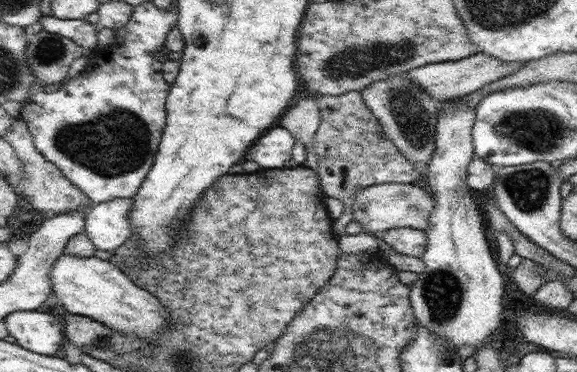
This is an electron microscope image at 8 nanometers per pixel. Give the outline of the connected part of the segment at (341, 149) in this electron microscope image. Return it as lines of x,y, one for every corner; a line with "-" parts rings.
347,91
341,95
317,95
315,103
319,107
321,121
313,135
311,147
317,157
321,191
327,195
327,199
335,197
345,205
341,217
333,221
333,233
335,237
341,237
347,235
345,227
353,221
351,201
359,189
381,183
413,185
423,177
423,173
417,167
413,167
413,163
407,157
401,155
393,141
387,139
381,125
377,123
377,117
365,105
361,93

